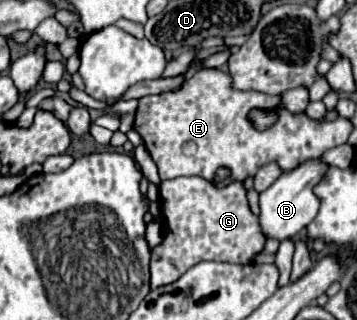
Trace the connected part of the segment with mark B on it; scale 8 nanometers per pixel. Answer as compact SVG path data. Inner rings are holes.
M308 159L302 165L298 165L296 169L282 173L274 185L270 185L266 191L260 193L258 221L260 221L260 229L262 229L264 237L278 239L278 241L292 239L316 217L320 201L312 193L312 187L322 179L324 173L326 173L326 165L320 159Z

